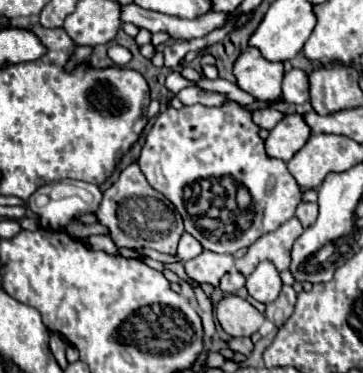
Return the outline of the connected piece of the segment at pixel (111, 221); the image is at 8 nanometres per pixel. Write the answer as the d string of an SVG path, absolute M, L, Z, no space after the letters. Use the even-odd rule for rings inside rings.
M131 163L121 171L117 183L105 191L95 215L99 217L99 223L109 227L111 239L117 243L117 247L151 247L159 253L175 255L179 237L183 235L181 215L159 191L147 183L137 163Z

